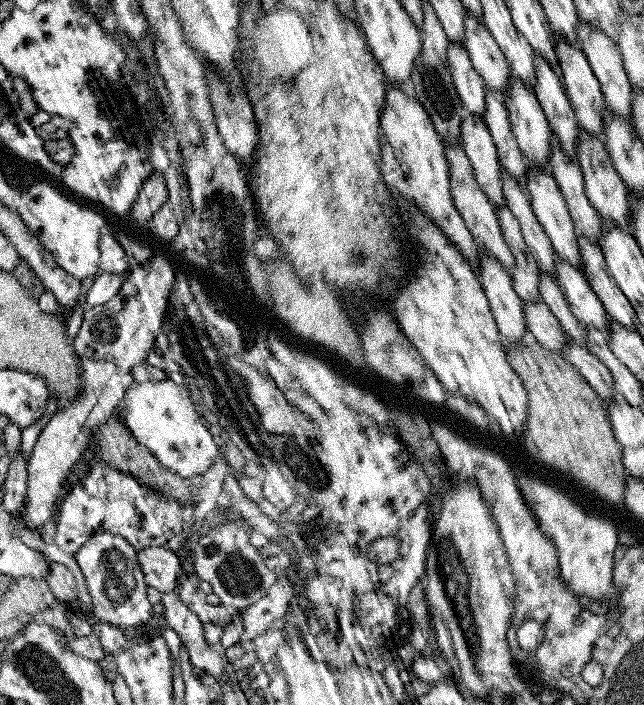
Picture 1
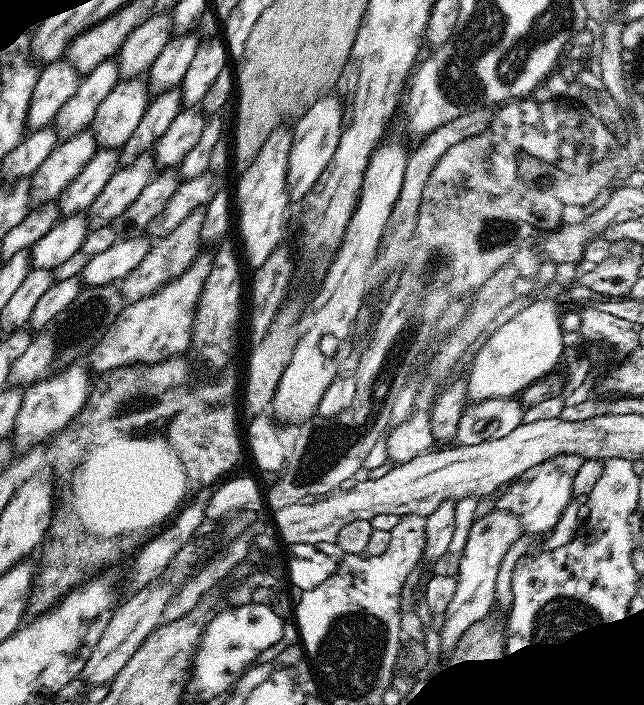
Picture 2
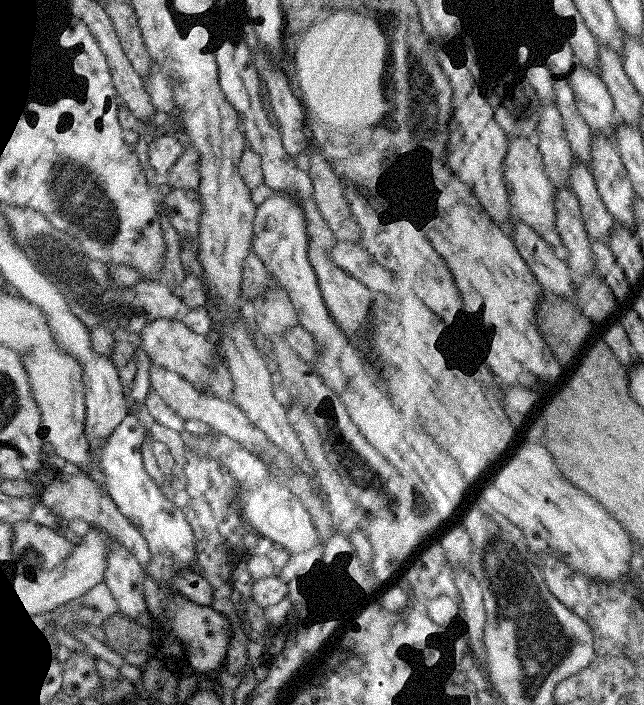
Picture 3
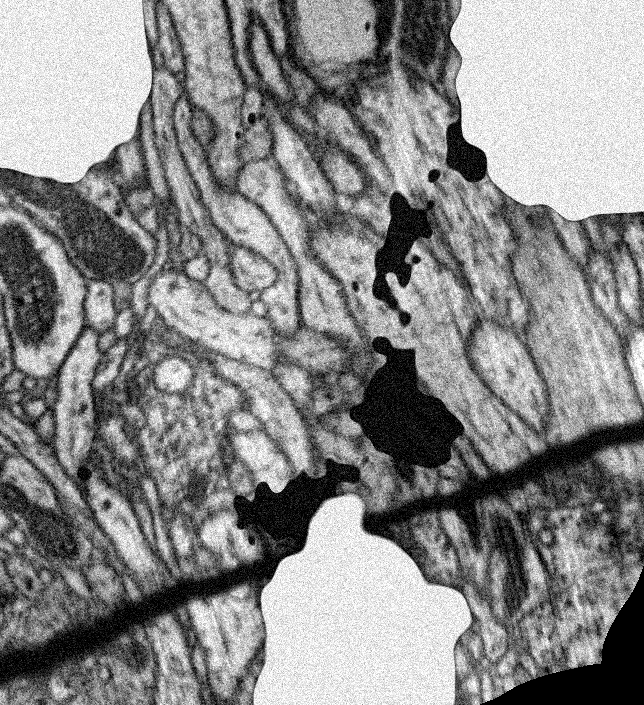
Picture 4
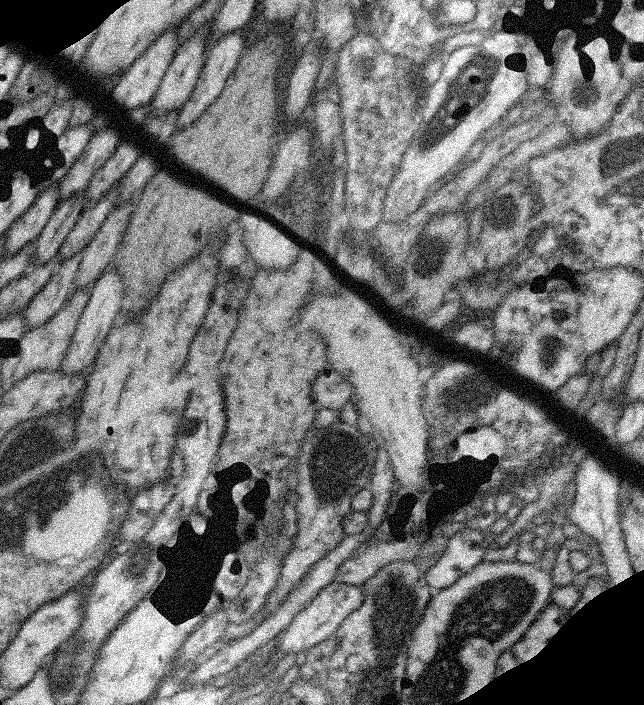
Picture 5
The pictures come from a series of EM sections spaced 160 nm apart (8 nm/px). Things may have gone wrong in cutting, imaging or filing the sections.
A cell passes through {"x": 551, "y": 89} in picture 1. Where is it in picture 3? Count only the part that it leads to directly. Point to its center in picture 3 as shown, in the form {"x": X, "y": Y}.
{"x": 629, "y": 102}

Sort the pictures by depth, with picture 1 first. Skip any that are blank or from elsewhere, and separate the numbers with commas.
1, 2, 3, 4, 5

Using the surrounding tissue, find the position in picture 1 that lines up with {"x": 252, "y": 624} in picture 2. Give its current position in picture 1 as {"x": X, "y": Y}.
{"x": 69, "y": 80}

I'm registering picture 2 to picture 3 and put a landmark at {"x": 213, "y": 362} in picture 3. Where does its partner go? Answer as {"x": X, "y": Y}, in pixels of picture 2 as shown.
{"x": 396, "y": 484}

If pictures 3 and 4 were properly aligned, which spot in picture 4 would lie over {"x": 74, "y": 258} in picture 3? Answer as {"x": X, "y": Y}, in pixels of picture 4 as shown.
{"x": 78, "y": 203}

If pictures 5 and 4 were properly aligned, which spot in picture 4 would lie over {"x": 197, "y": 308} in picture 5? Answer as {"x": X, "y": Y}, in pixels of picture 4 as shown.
{"x": 464, "y": 233}

